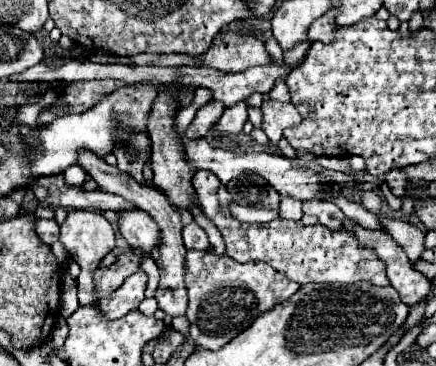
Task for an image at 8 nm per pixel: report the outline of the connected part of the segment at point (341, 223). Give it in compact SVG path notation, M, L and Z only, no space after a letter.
M309 199L309 201L303 201L303 213L315 215L319 219L319 223L323 223L325 227L331 227L331 229L349 229L349 219L333 203L319 201L319 199Z

